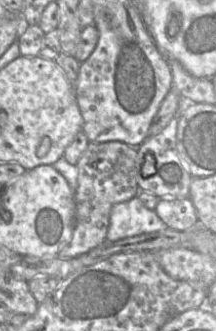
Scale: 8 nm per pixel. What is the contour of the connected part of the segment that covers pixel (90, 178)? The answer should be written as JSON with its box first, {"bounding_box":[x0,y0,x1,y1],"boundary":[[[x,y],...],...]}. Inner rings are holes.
{"bounding_box":[57,141,138,258],"boundary":[[[120,141],[89,142],[78,163],[78,185],[75,189],[75,228],[71,241],[57,254],[60,258],[74,258],[97,248],[107,240],[112,207],[137,196],[136,157],[138,147]]]}

